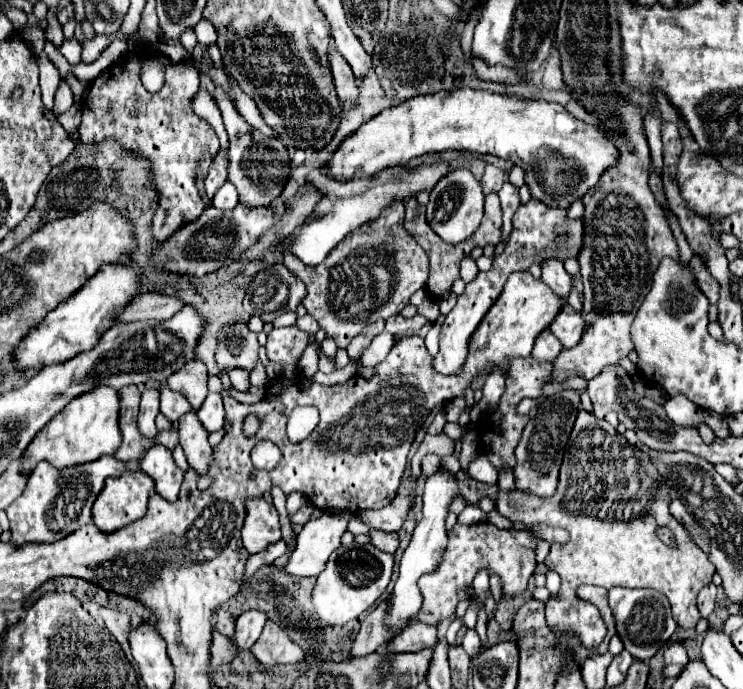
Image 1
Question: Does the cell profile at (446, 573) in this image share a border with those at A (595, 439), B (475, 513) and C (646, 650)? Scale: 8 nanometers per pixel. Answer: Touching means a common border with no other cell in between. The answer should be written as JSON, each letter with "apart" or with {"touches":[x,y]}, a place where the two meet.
{"A":{"touches":[554,526]},"B":{"touches":[471,521]},"C":"apart"}

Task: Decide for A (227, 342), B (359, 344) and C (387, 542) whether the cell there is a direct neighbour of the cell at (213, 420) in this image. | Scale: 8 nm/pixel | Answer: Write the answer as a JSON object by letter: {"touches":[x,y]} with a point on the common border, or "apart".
{"A":"apart","B":"apart","C":"apart"}

